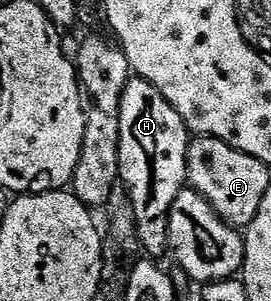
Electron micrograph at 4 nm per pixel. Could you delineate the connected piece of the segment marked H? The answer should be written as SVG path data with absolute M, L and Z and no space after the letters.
M132 78L126 83L120 108L120 166L118 175L126 183L130 209L138 227L141 251L150 258L167 255L170 242L170 211L176 194L187 187L186 163L192 133L171 106L147 80Z

